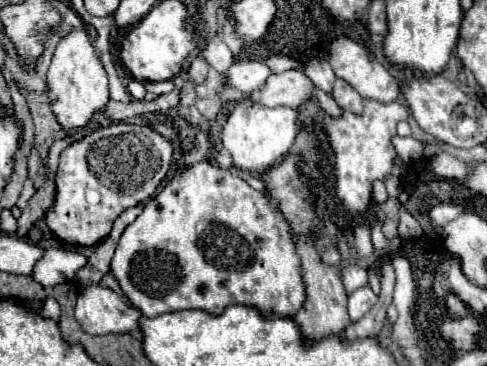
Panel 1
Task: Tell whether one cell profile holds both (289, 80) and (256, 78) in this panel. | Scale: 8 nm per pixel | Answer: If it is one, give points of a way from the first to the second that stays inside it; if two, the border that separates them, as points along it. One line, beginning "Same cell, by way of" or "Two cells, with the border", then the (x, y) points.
Two cells, with the border (247, 94), (263, 89), (266, 86), (267, 80), (269, 80), (273, 73)

